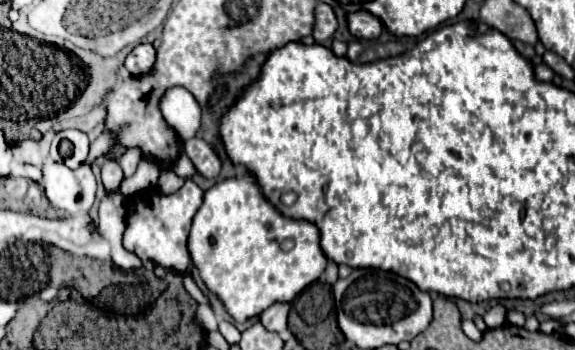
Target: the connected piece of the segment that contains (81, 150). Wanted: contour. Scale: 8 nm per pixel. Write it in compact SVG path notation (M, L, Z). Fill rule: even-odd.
M68 129L68 131L60 131L56 141L58 139L68 139L74 145L74 153L68 159L60 159L60 163L64 163L68 169L78 169L88 157L88 135L76 129Z

